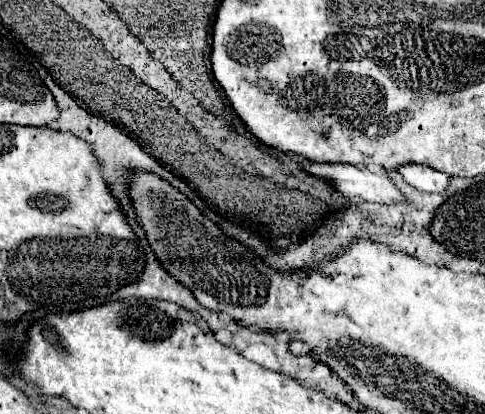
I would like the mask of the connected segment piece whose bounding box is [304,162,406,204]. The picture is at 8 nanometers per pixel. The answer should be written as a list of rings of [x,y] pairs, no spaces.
[[[304,162],[304,168],[318,176],[330,180],[338,192],[346,198],[362,198],[364,202],[376,204],[398,204],[406,196],[396,188],[396,184],[378,170],[360,170],[350,164],[314,164]]]

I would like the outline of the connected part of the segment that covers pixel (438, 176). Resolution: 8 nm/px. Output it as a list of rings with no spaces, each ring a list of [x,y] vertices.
[[[406,164],[406,166],[400,166],[398,172],[404,176],[404,180],[414,186],[416,190],[422,190],[422,192],[446,192],[448,186],[450,186],[450,176],[438,172],[438,170],[430,170],[426,166],[420,166],[420,164]]]

